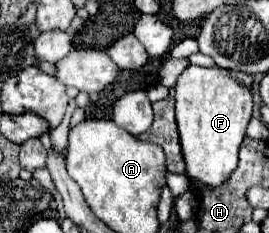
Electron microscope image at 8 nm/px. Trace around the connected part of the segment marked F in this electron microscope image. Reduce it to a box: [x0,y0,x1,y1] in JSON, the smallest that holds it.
[175,65,253,187]

